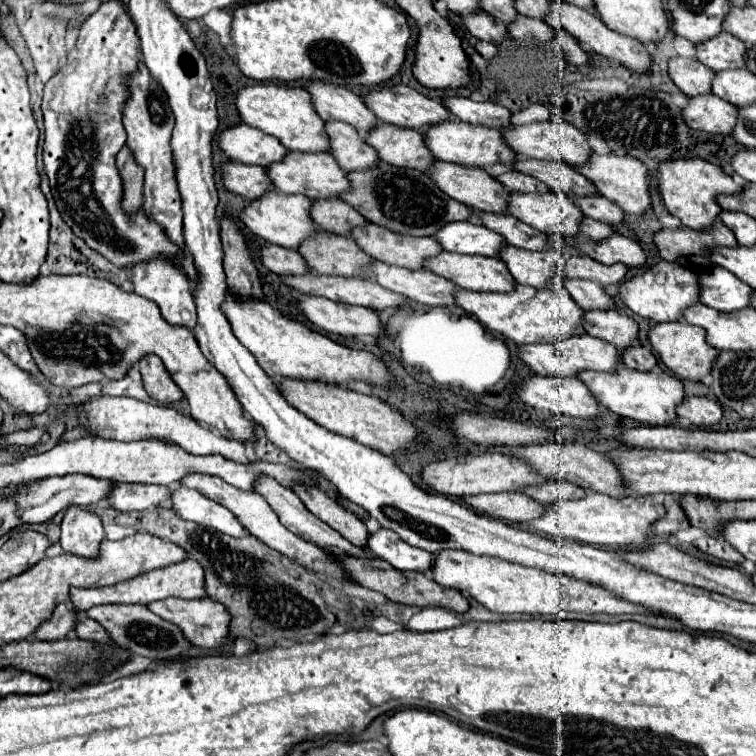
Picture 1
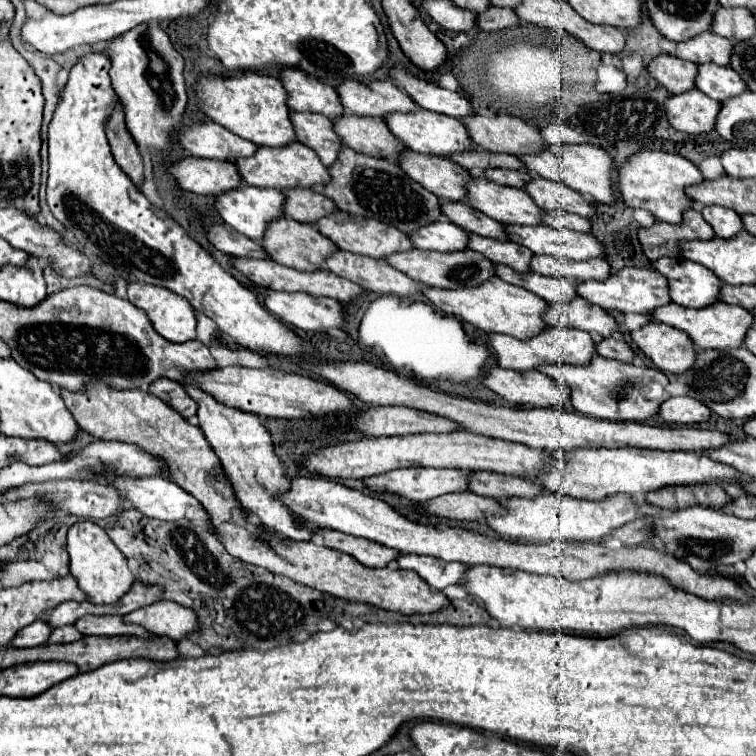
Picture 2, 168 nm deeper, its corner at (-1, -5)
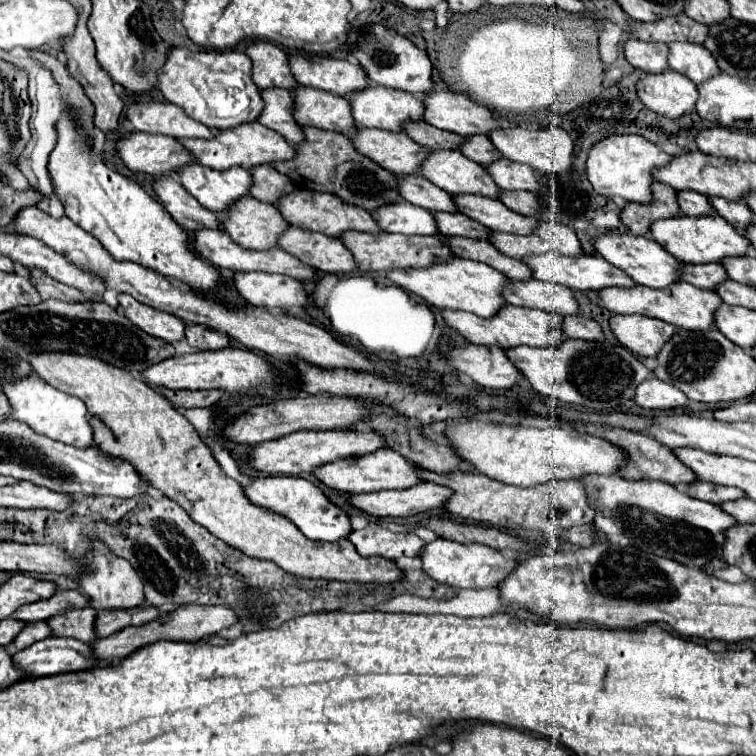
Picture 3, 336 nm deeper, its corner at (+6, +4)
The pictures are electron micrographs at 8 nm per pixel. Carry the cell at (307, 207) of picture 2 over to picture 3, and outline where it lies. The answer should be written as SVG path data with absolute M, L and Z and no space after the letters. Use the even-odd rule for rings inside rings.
M255 166L251 174L253 174L251 196L261 202L277 204L281 196L293 192L293 180L275 170L273 166Z

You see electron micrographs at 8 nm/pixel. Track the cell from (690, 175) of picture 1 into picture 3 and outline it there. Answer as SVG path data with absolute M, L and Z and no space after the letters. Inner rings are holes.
M609 136L603 138L589 150L587 158L587 178L593 184L595 192L607 198L621 196L629 202L647 204L653 202L653 170L671 162L671 154L663 152L657 144L645 140L643 136Z

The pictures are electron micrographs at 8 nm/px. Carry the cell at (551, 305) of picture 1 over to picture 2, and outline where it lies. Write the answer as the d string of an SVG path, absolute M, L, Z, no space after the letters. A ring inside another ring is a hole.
M496 275L478 287L460 287L460 289L428 287L424 291L424 295L434 307L444 311L446 315L460 317L462 321L466 321L482 331L504 333L504 335L512 335L516 339L530 339L546 327L546 323L542 323L542 311L546 309L548 303L542 297L534 295L532 291L510 285Z

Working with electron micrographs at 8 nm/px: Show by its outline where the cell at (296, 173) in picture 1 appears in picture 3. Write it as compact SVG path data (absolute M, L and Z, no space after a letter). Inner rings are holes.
M255 122L255 124L243 124L231 130L219 130L213 140L181 140L181 144L195 154L195 158L215 170L229 170L233 166L241 166L245 170L251 170L261 164L273 164L273 162L285 162L295 158L295 146L291 146L279 132Z

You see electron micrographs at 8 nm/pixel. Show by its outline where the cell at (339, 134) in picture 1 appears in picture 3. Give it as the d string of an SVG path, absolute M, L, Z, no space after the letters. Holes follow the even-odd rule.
M269 88L261 92L263 100L265 100L265 108L263 114L259 116L259 122L271 130L277 130L283 138L287 138L287 142L291 142L293 146L301 144L305 140L305 132L303 126L295 122L295 98L289 90L283 88Z

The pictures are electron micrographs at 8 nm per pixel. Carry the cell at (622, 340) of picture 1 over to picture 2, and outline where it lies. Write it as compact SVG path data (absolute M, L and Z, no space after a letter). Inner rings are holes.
M582 297L564 303L550 303L542 313L542 319L548 325L568 325L598 337L610 337L616 333L616 321L602 307L592 305Z

